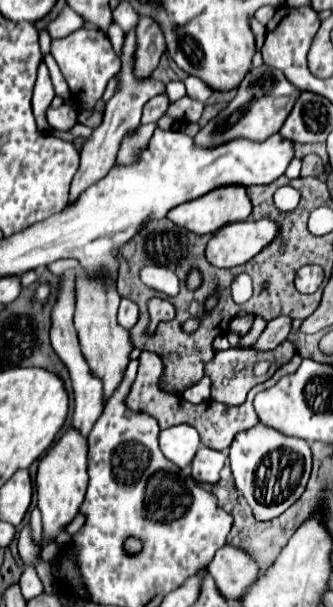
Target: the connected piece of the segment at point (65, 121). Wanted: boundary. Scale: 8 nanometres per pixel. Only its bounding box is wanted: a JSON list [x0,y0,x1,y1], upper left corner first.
[47,104,77,130]

